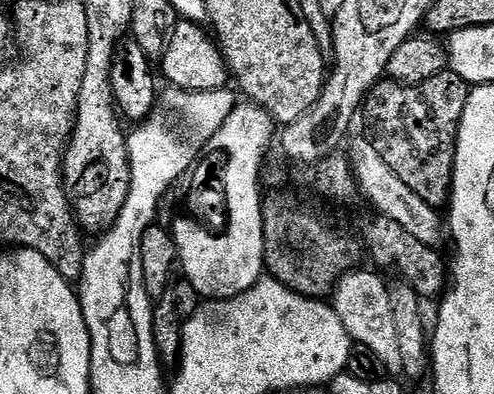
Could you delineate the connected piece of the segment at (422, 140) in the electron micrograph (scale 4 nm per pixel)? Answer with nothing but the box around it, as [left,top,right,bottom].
[367,73,470,208]

